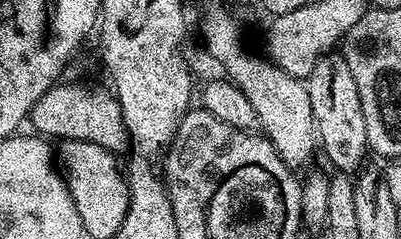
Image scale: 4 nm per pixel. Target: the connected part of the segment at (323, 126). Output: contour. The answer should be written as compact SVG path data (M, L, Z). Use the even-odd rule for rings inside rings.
M331 51L325 53L312 67L310 76L305 78L308 100L312 102L312 115L314 116L314 128L316 130L316 141L326 152L326 157L335 166L339 173L354 175L363 168L368 146L366 143L366 128L364 127L364 111L360 107L360 91L356 87L356 79L352 79L352 70L348 67L348 59L344 59L341 52Z

